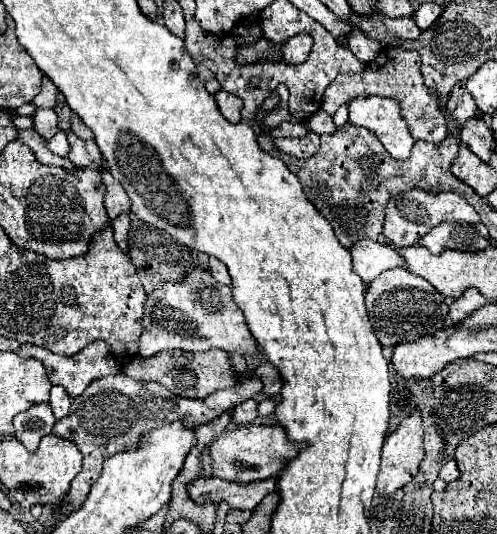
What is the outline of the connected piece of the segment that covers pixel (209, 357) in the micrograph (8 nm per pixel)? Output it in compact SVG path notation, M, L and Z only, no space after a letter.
M211 349L205 353L187 353L187 351L165 351L147 359L133 359L121 369L125 375L131 379L141 379L141 381L157 381L163 387L167 387L171 393L179 397L207 397L215 391L227 389L237 385L235 383L235 371L231 371L229 363L229 353L221 349Z

